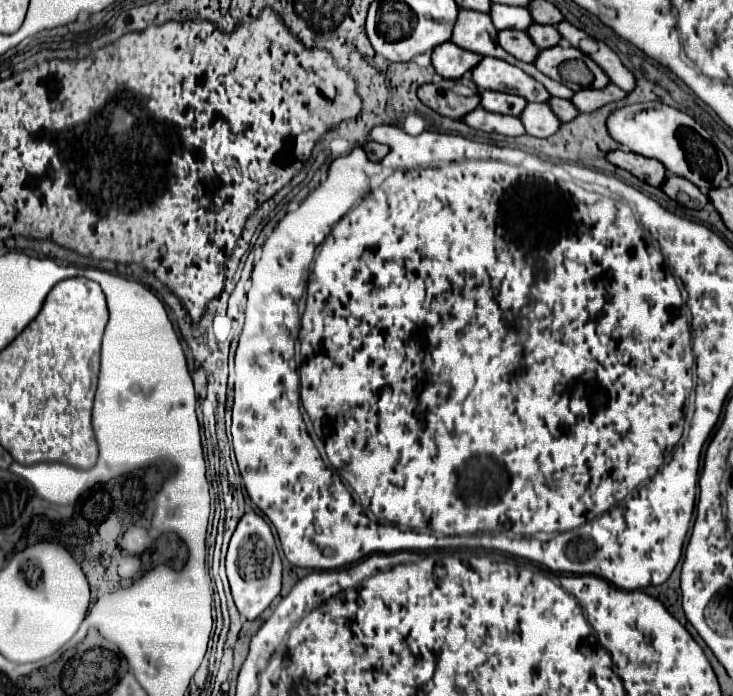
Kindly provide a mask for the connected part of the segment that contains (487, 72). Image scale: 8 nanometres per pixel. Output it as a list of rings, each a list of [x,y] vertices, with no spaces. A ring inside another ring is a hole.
[[[484,57],[472,69],[472,79],[478,85],[478,89],[512,93],[524,97],[526,101],[546,101],[550,97],[546,89],[522,69],[496,57]]]

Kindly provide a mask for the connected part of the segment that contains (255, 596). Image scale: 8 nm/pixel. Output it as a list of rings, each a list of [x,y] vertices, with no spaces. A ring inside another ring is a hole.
[[[246,511],[230,539],[226,553],[226,575],[232,587],[234,603],[240,615],[248,621],[256,619],[280,593],[282,579],[282,561],[274,543],[270,525],[254,511]]]

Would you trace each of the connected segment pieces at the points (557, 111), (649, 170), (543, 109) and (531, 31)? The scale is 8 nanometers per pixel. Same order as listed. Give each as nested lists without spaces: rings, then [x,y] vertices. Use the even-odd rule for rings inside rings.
[[[550,97],[548,101],[550,109],[554,111],[554,115],[560,119],[560,121],[570,121],[578,115],[578,111],[574,109],[574,105],[568,101],[568,99],[558,99],[558,97]]]
[[[616,149],[616,151],[606,153],[606,159],[612,165],[616,165],[620,169],[626,169],[634,177],[638,177],[638,179],[642,179],[642,181],[646,181],[654,187],[660,187],[662,181],[666,179],[666,169],[656,159],[648,159],[648,157],[642,157],[638,153],[624,151],[624,149]]]
[[[528,103],[528,107],[520,115],[520,121],[526,127],[526,133],[534,137],[548,137],[560,125],[546,103]]]
[[[532,23],[528,29],[526,29],[528,37],[534,41],[534,45],[538,45],[538,49],[546,49],[546,47],[552,47],[552,45],[558,45],[560,43],[560,33],[556,31],[556,27],[552,25],[538,25],[538,23]]]

